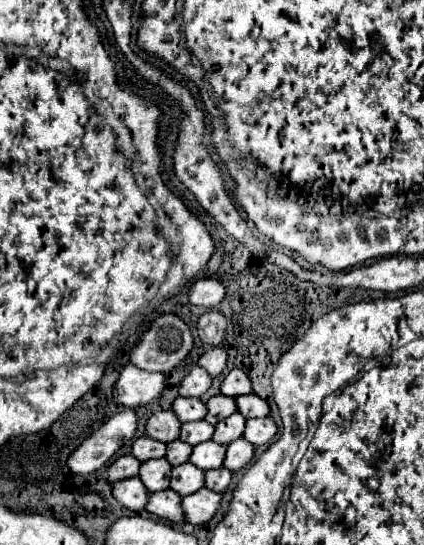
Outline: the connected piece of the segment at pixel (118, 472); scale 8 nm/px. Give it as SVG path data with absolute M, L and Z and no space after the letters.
M125 454L125 456L119 456L109 468L107 468L107 474L109 474L109 480L111 482L117 482L117 480L123 480L123 478L131 478L131 476L137 476L137 470L139 470L139 460L133 458L131 454Z

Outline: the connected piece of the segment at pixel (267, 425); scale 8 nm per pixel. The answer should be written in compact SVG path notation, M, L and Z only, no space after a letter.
M265 416L265 418L249 418L245 422L245 432L243 432L243 438L255 446L261 446L265 442L269 442L277 432L277 426L273 422L271 416Z

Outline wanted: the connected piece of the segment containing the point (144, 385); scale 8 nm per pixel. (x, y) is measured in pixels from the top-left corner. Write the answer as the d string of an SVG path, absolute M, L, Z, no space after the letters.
M125 364L115 382L113 398L123 406L141 406L157 398L163 386L165 386L163 374L143 372L133 364Z

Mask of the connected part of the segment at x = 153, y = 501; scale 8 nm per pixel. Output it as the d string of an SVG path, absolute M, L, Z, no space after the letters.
M163 490L163 492L149 492L149 502L145 506L147 512L171 520L171 522L181 522L181 496L173 490Z

